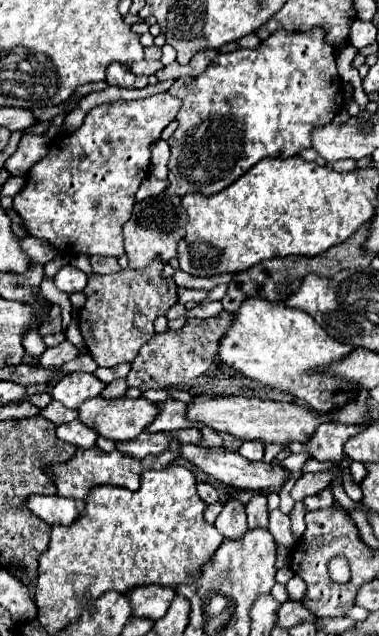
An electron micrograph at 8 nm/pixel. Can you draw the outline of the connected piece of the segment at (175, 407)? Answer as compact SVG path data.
M169 399L161 403L161 415L157 417L157 423L149 427L149 431L173 431L173 429L183 429L189 425L203 425L197 421L187 419L187 405L177 399Z

